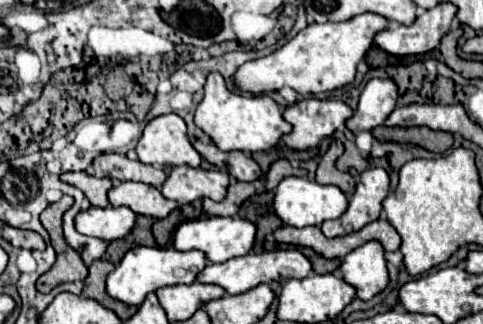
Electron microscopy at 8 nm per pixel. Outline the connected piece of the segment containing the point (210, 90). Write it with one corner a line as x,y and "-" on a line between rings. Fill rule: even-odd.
211,72
205,84
205,96
195,112
195,126
201,128
219,150
265,152
271,150
281,136
291,132
289,122
283,120
281,110
269,96
243,96
227,90
223,76

